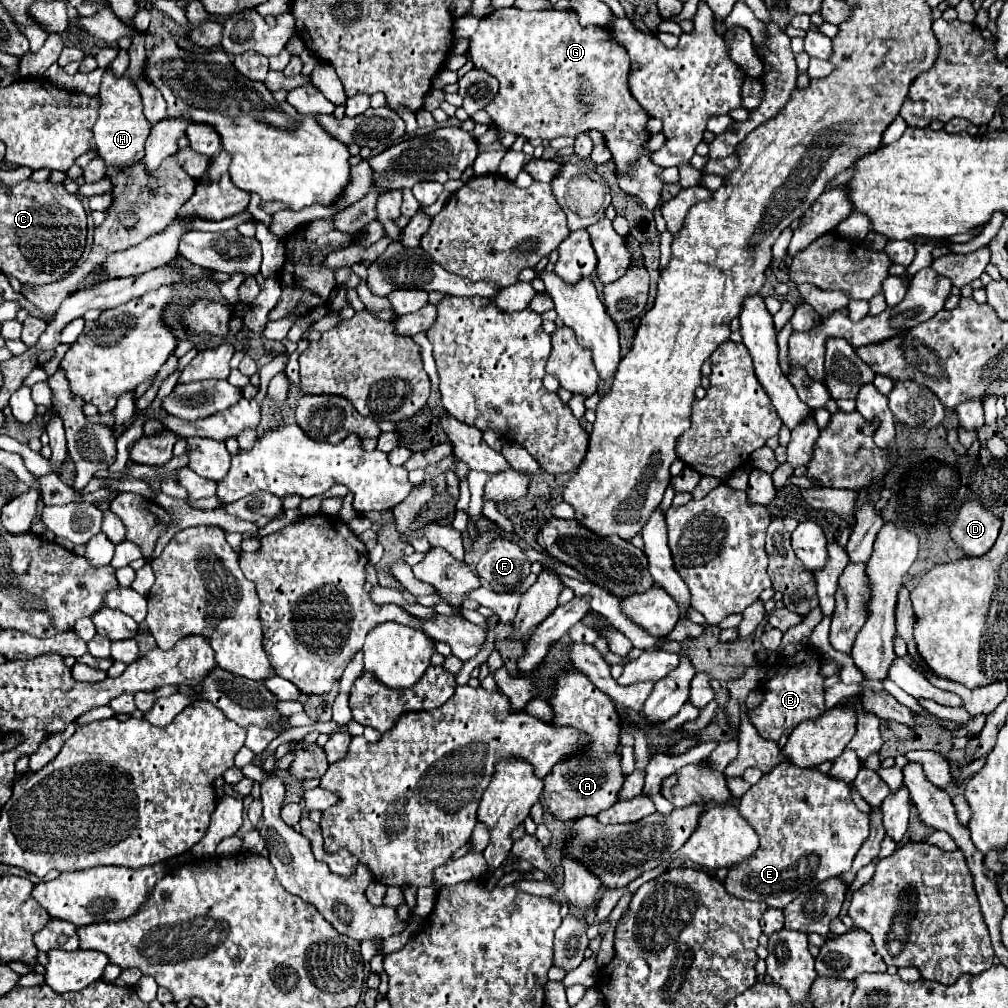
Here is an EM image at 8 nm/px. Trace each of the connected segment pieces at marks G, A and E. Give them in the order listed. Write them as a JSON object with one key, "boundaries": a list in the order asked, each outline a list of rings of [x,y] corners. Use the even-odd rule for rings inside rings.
{"boundaries":[[[[501,8],[501,10],[495,10],[493,14],[481,18],[479,22],[479,28],[477,32],[473,34],[471,42],[469,42],[469,58],[473,60],[473,64],[485,72],[489,72],[491,76],[495,76],[501,84],[499,88],[499,94],[495,96],[495,100],[491,104],[487,104],[487,112],[489,116],[493,118],[493,126],[503,130],[503,132],[511,132],[511,134],[517,134],[517,136],[525,136],[527,140],[553,140],[553,138],[559,138],[559,136],[571,136],[575,138],[577,134],[581,132],[589,132],[589,130],[599,130],[603,136],[605,136],[605,144],[607,148],[611,150],[613,154],[613,160],[615,160],[615,166],[617,170],[621,172],[627,172],[631,168],[631,164],[639,158],[639,156],[649,156],[651,152],[643,150],[643,146],[647,144],[649,136],[645,134],[645,122],[649,120],[647,114],[643,114],[643,108],[639,106],[639,102],[635,102],[635,98],[631,96],[629,92],[629,86],[627,86],[627,78],[629,78],[629,56],[627,52],[617,46],[611,38],[609,38],[609,32],[603,30],[601,26],[587,26],[583,28],[579,24],[579,16],[573,12],[573,10],[541,10],[541,12],[525,12],[525,10],[519,10],[519,8]]],[[[571,670],[567,674],[561,674],[561,678],[557,680],[551,706],[555,712],[555,726],[573,726],[581,732],[587,732],[591,736],[591,744],[583,752],[577,752],[573,758],[555,764],[551,774],[543,780],[543,798],[551,814],[559,820],[597,816],[601,810],[607,810],[617,802],[617,792],[621,790],[625,780],[619,768],[621,758],[617,756],[619,714],[615,710],[615,704],[607,694],[593,686],[593,682],[585,674]]],[[[789,762],[775,766],[755,786],[751,786],[739,800],[739,810],[759,834],[761,844],[747,862],[731,866],[723,886],[727,894],[733,894],[739,900],[759,900],[771,908],[785,908],[799,894],[815,888],[819,882],[847,872],[861,844],[869,836],[869,816],[855,808],[845,782],[833,780],[813,768],[795,768]]]]}

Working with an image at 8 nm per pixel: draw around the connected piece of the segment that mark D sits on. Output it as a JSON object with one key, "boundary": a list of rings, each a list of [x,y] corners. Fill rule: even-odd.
{"boundary":[[[965,502],[949,526],[949,536],[967,556],[987,554],[999,534],[1001,518],[989,512],[983,504]]]}

